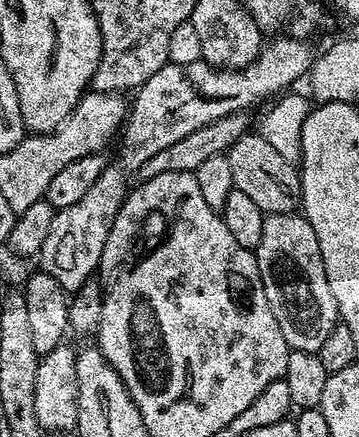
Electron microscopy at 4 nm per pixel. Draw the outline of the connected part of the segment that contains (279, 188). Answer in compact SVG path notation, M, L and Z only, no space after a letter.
M245 134L234 142L226 155L234 174L232 187L242 190L242 194L247 194L266 214L296 212L301 207L299 167L286 162L286 158L282 158L282 154L278 154L278 150L266 142L266 138L258 134Z

